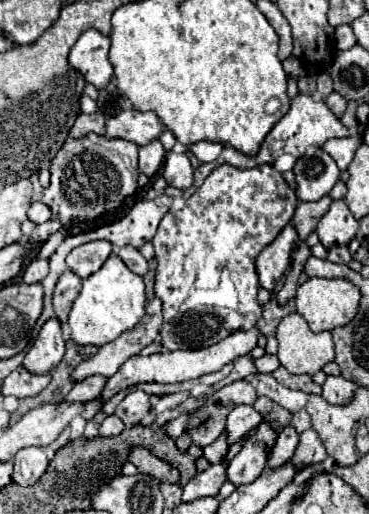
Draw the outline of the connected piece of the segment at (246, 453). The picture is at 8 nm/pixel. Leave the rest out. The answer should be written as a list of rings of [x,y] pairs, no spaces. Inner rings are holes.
[[[261,422],[257,432],[243,444],[241,452],[229,462],[227,478],[235,486],[251,484],[255,478],[259,478],[267,464],[269,448],[273,448],[275,440],[277,432],[269,426],[269,422]]]

